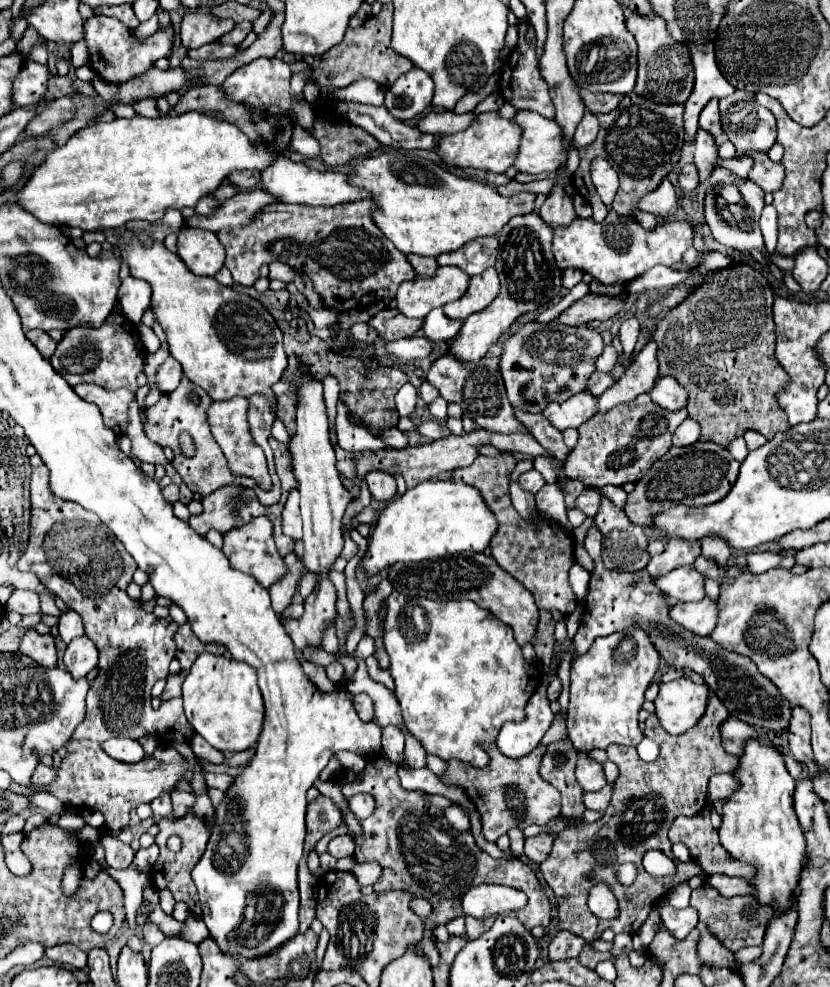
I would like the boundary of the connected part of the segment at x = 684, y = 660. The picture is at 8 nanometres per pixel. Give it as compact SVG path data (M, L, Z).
M596 526L586 536L586 550L596 562L596 568L590 576L590 588L586 598L586 612L582 616L582 624L578 628L578 634L574 638L576 656L588 650L598 636L608 636L612 632L622 632L624 628L638 626L648 636L654 648L658 650L660 658L664 658L670 666L678 670L694 670L698 672L706 686L722 700L722 704L728 708L730 716L752 724L754 728L760 728L760 732L776 732L788 728L792 718L792 704L784 700L778 692L778 688L762 676L752 660L748 656L740 656L736 652L728 652L720 648L710 636L696 636L682 628L680 624L670 620L670 604L664 600L664 592L652 582L650 574L646 570L638 572L618 572L604 566L600 556L600 532Z

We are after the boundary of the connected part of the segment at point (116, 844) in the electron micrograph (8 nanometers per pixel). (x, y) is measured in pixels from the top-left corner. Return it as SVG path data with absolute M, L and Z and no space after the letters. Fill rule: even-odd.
M104 834L104 838L100 840L100 844L106 850L106 862L110 868L128 868L134 860L134 850L128 844L122 844L116 836L112 834Z

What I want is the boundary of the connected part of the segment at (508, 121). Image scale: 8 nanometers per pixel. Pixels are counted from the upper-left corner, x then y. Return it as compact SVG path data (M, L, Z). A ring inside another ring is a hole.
M498 112L480 114L470 128L450 136L442 136L436 152L444 162L460 168L482 168L482 170L508 170L520 148L522 128L512 118L502 118Z

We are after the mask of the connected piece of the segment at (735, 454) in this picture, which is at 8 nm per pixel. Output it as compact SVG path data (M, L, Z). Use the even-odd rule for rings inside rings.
M736 438L730 446L726 446L726 450L728 450L728 452L732 454L732 458L738 460L738 462L742 462L742 460L746 458L746 454L748 454L748 448L746 448L744 438Z

